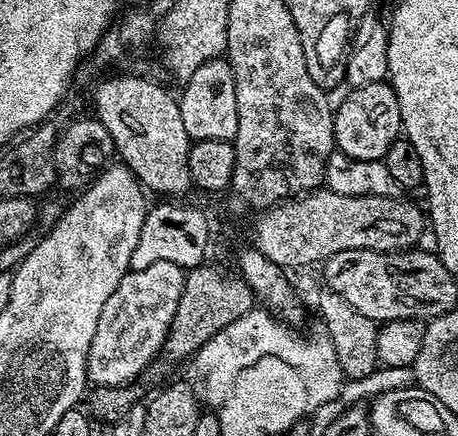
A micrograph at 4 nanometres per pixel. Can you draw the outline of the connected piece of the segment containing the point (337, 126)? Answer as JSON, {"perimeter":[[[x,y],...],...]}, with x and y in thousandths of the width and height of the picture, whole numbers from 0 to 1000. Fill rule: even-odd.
{"perimeter":[[[849,186],[771,200],[764,218],[729,252],[729,333],[736,351],[777,367],[841,365],[847,339],[878,307],[873,239]]]}

